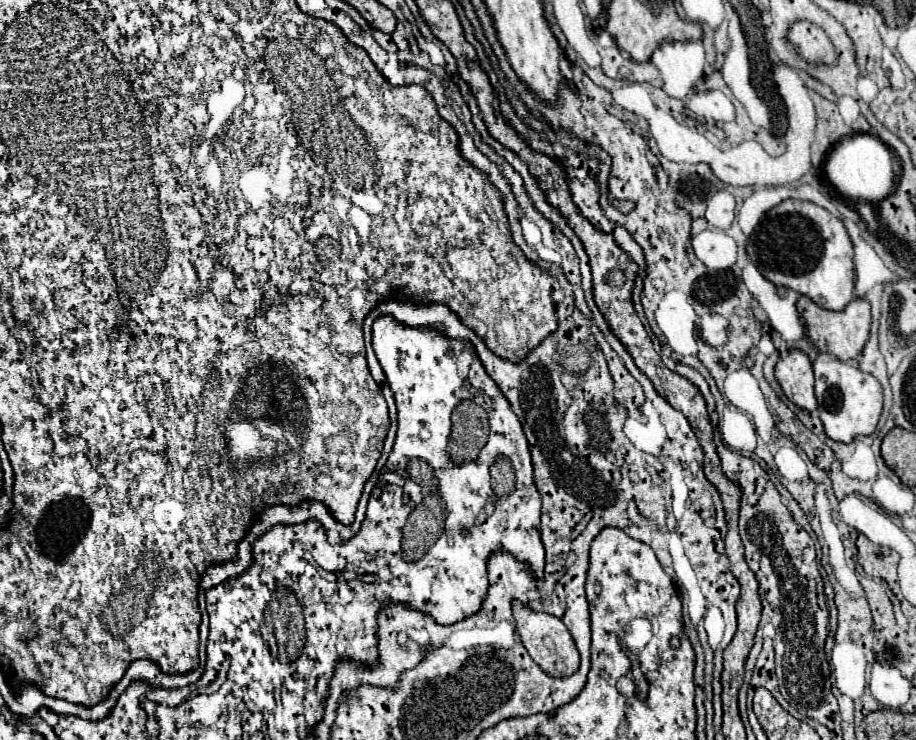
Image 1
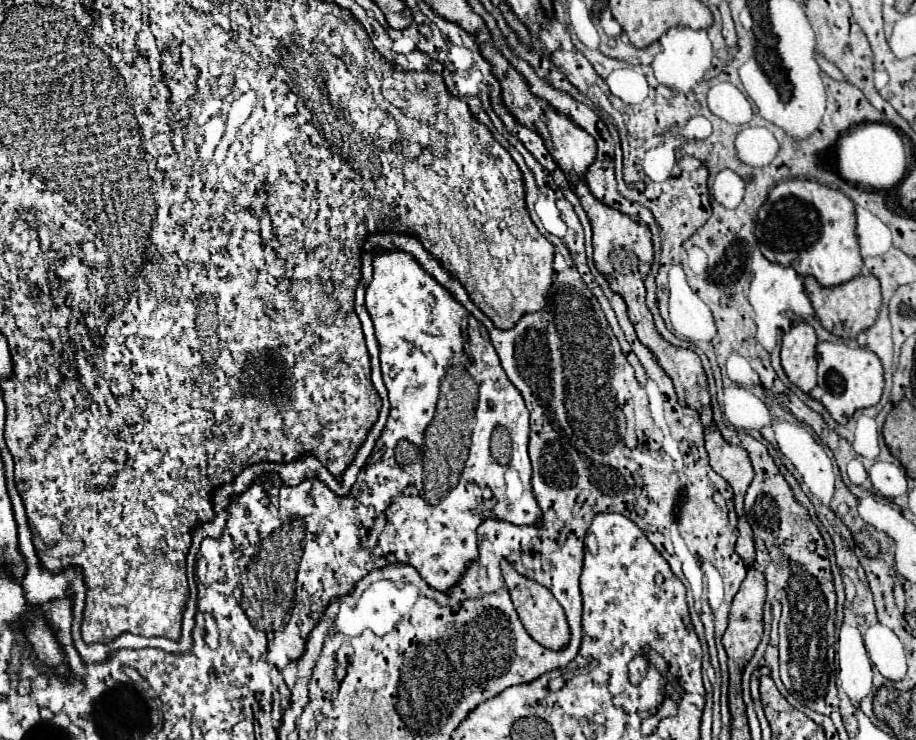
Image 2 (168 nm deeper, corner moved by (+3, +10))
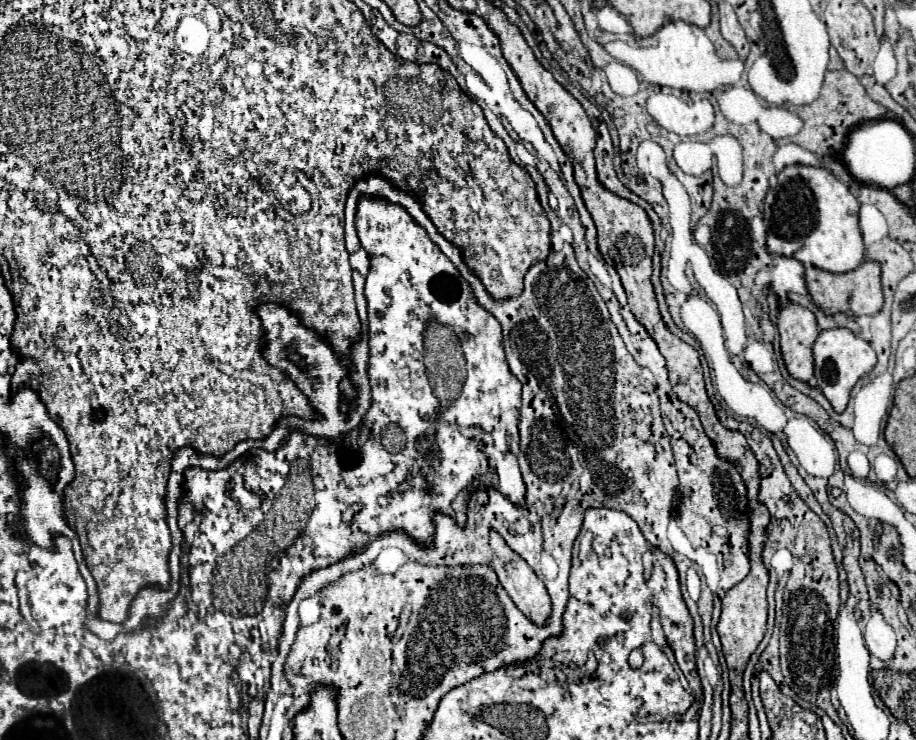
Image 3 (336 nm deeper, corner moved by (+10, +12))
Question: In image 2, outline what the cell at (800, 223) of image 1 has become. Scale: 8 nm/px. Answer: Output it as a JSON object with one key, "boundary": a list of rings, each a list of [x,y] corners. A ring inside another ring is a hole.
{"boundary":[[[791,178],[791,180],[779,182],[775,188],[771,188],[767,202],[759,210],[759,218],[757,218],[759,248],[761,248],[761,254],[769,262],[791,266],[801,276],[815,276],[821,286],[837,286],[837,284],[849,282],[851,278],[861,274],[863,258],[859,254],[855,222],[857,222],[855,204],[847,194],[843,194],[841,190],[835,190],[831,186],[819,184],[815,180]]]}

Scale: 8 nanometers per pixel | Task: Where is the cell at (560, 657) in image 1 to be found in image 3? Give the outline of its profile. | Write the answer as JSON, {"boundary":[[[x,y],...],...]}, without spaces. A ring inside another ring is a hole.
{"boundary":[[[494,530],[490,532],[490,548],[492,548],[492,568],[498,574],[502,588],[508,592],[516,608],[520,608],[520,612],[524,612],[524,616],[528,616],[528,620],[532,620],[534,624],[540,624],[540,626],[548,624],[548,616],[552,614],[552,602],[550,602],[550,594],[544,582],[538,580],[534,570],[518,554],[514,554],[506,546],[506,542],[500,538],[500,534],[496,534]]]}

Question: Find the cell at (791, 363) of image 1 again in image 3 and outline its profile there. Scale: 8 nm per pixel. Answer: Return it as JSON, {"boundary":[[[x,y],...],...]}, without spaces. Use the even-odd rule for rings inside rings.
{"boundary":[[[788,304],[780,310],[776,326],[780,332],[782,358],[790,376],[808,382],[814,372],[812,344],[820,334],[814,314],[798,304]]]}

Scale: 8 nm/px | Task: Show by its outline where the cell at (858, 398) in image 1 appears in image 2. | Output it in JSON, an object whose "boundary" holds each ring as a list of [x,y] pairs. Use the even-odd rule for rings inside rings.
{"boundary":[[[819,342],[817,360],[819,386],[825,390],[821,402],[839,424],[847,424],[855,410],[875,406],[879,402],[883,392],[883,366],[875,352],[859,346],[849,346],[843,342]]]}

